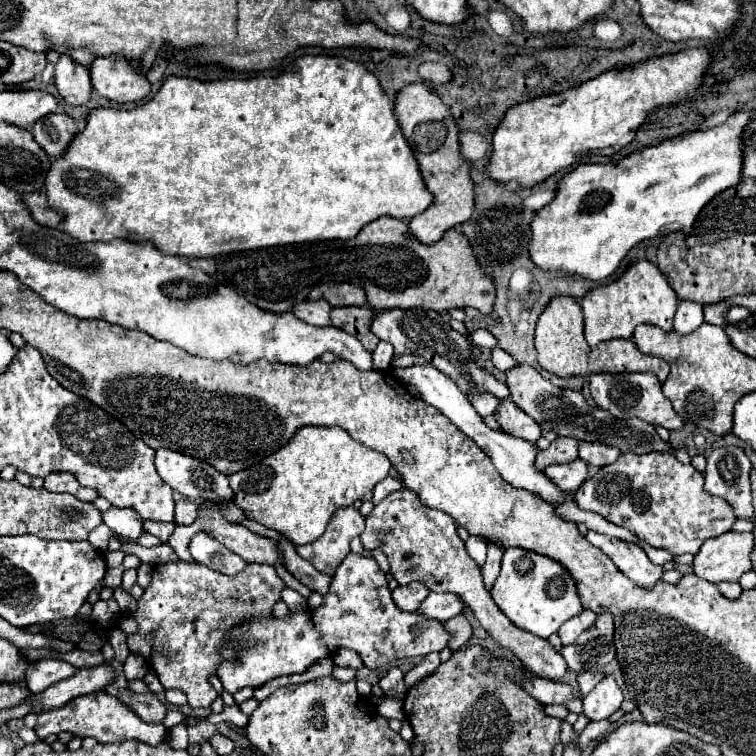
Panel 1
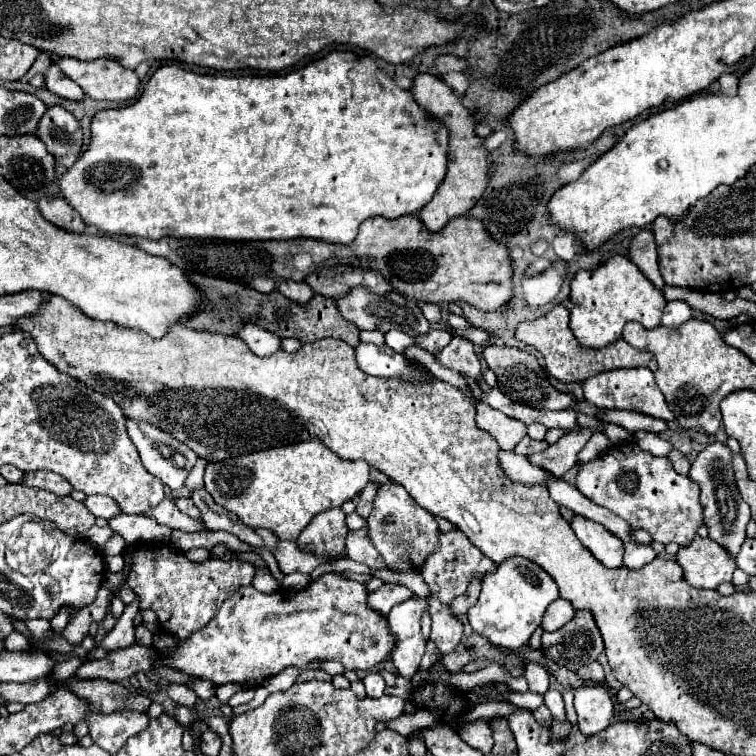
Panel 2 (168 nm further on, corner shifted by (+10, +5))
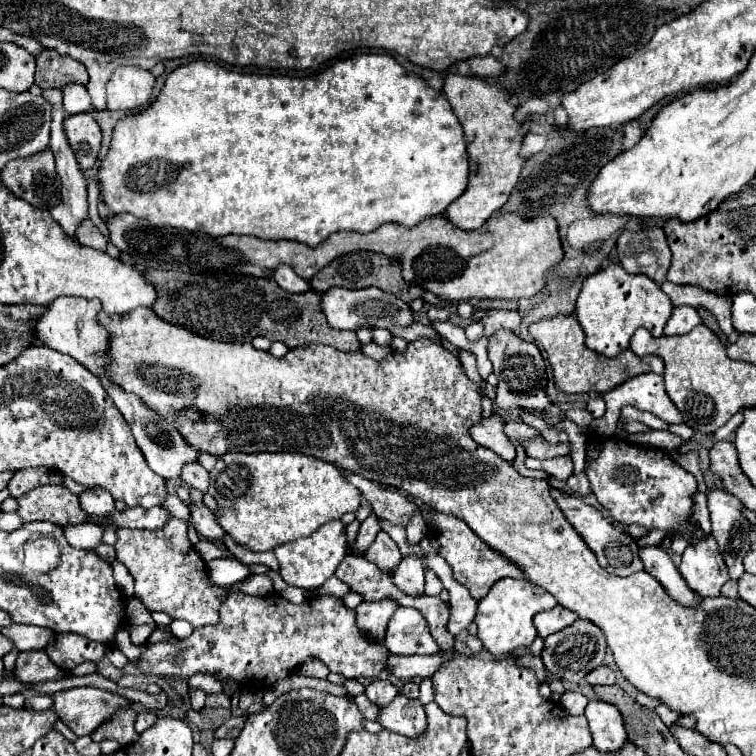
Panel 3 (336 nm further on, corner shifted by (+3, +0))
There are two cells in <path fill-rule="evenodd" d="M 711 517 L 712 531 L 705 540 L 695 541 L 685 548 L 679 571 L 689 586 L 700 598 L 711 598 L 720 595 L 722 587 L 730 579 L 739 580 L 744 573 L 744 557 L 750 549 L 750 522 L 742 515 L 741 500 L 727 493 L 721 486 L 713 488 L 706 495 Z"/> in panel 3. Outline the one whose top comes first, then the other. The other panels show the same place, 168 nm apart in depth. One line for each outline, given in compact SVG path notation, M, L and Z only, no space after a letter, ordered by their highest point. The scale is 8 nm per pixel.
M723 486L713 488L706 497L712 525L710 536L718 543L729 578L739 580L744 573L744 557L751 545L749 532L752 528L742 515L744 506Z
M712 536L688 545L678 568L687 586L700 598L720 595L722 587L730 581L725 560Z

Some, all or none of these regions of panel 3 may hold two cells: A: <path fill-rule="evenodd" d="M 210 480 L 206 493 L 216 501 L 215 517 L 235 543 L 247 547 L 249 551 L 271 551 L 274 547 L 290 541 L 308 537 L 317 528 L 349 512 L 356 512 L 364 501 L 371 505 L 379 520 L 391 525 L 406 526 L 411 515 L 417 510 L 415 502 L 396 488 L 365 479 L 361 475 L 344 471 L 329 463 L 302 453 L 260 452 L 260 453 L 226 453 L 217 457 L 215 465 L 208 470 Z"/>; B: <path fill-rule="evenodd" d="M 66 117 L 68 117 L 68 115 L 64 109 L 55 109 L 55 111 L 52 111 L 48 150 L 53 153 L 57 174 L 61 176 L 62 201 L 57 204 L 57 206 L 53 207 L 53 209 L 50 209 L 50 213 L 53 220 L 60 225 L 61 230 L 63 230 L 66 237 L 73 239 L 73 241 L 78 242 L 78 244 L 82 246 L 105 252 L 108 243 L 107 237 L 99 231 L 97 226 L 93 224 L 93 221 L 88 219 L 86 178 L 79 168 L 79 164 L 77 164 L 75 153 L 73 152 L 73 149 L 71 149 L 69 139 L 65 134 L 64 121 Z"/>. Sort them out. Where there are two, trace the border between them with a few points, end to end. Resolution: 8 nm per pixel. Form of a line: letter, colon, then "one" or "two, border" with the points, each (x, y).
A: two, border (344, 471), (344, 477), (360, 493), (364, 500)
B: two, border (87, 219), (76, 229), (75, 238), (78, 241)

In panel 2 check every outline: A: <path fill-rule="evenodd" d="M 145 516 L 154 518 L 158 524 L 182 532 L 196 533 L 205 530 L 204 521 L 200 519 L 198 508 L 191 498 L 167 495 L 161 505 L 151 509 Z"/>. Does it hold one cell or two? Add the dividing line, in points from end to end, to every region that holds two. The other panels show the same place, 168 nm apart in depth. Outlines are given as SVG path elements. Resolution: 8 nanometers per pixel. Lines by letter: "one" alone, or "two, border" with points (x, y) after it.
A: two, border (175, 498), (174, 504), (180, 511), (191, 517), (198, 517)

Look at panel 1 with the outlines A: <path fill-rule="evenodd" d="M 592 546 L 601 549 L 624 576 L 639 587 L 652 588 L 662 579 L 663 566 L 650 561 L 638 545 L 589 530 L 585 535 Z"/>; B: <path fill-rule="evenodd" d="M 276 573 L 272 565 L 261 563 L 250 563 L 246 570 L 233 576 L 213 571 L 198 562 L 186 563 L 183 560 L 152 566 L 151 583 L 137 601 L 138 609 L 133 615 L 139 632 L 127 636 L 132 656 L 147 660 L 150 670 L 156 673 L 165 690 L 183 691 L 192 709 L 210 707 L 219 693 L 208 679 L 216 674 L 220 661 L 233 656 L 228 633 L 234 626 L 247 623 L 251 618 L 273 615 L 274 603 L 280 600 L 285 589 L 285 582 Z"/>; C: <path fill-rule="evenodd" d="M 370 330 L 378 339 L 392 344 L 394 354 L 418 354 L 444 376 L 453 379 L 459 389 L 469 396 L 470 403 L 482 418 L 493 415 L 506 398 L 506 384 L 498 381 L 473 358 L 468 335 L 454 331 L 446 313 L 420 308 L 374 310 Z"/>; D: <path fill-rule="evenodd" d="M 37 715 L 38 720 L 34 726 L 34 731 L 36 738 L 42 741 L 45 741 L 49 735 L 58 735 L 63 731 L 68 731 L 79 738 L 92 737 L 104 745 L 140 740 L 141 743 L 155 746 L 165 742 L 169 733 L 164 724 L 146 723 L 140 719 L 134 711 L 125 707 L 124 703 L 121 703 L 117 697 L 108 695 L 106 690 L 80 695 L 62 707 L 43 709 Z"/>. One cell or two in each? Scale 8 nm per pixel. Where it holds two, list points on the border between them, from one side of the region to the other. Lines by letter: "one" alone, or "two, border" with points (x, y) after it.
A: one
B: one
C: two, border (468, 395), (484, 390), (503, 399)
D: one

